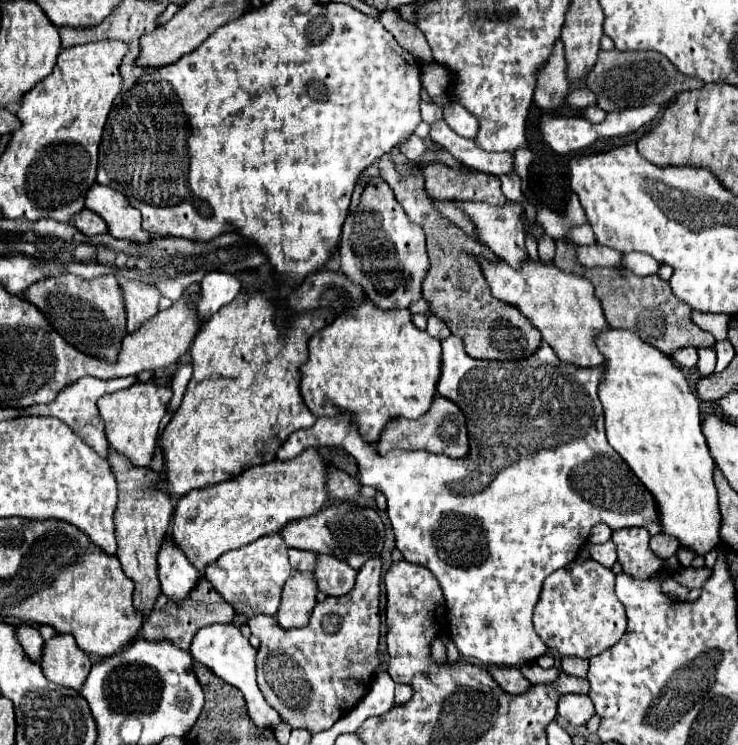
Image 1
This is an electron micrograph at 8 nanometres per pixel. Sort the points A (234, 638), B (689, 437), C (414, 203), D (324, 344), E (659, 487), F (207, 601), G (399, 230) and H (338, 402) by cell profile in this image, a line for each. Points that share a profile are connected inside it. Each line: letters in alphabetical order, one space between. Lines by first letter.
A
B E
C
D H
F
G

